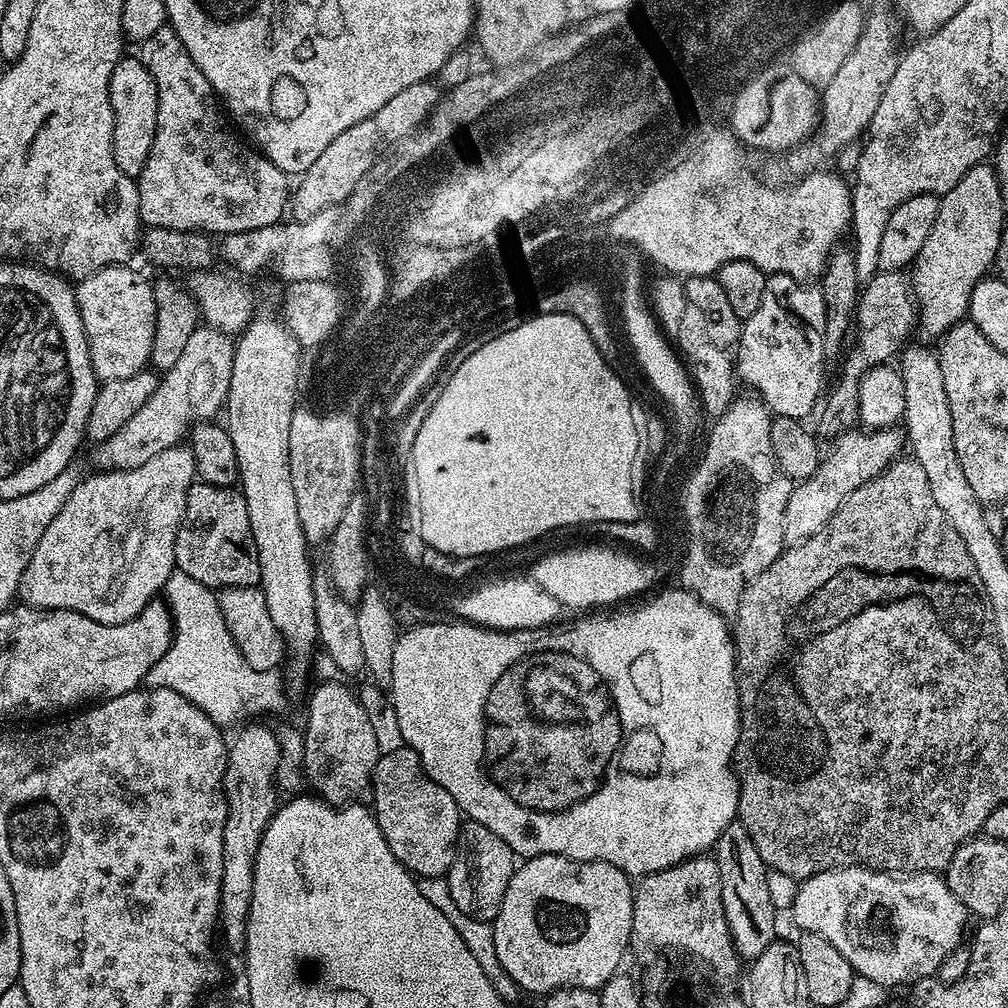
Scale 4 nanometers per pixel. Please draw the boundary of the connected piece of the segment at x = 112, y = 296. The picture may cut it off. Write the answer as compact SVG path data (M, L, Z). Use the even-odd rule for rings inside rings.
M132 266L103 268L75 285L76 305L86 330L97 381L130 378L149 367L156 322L152 285L149 277L135 272Z

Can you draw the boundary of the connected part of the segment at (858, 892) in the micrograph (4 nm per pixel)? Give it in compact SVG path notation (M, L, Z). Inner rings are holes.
M835 868L814 874L797 887L790 915L796 919L797 929L822 934L822 938L850 962L856 976L864 976L889 990L895 990L899 984L911 986L925 976L935 976L938 966L942 966L942 958L961 947L964 927L970 921L968 909L954 898L943 875L935 872L893 874L877 872L875 868Z

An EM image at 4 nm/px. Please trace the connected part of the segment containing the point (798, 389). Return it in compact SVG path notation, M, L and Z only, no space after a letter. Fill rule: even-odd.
M769 275L766 290L762 290L762 302L758 302L758 310L743 321L740 342L734 348L737 377L743 383L745 380L753 388L749 389L758 394L768 411L776 416L805 418L812 411L813 415L821 399L826 363L826 310L823 292L819 287L808 286L792 276Z

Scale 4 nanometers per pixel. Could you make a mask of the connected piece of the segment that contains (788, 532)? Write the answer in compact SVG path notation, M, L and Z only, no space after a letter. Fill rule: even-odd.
M899 427L860 431L845 432L835 441L833 448L836 449L821 459L818 470L793 487L784 515L784 538L789 545L799 544L801 540L808 540L818 534L828 525L830 518L834 518L842 502L846 502L846 498L858 490L858 486L866 486L866 482L878 478L878 474L888 469L889 464L901 459L903 452L900 451L905 451L906 436Z

